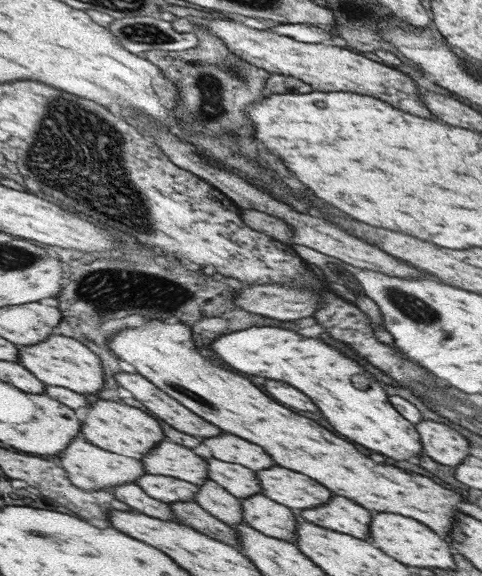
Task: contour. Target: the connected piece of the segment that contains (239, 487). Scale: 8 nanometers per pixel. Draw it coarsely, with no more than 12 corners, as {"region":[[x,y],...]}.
{"region":[[206,458],[208,478],[239,499],[261,493],[252,470]]}

